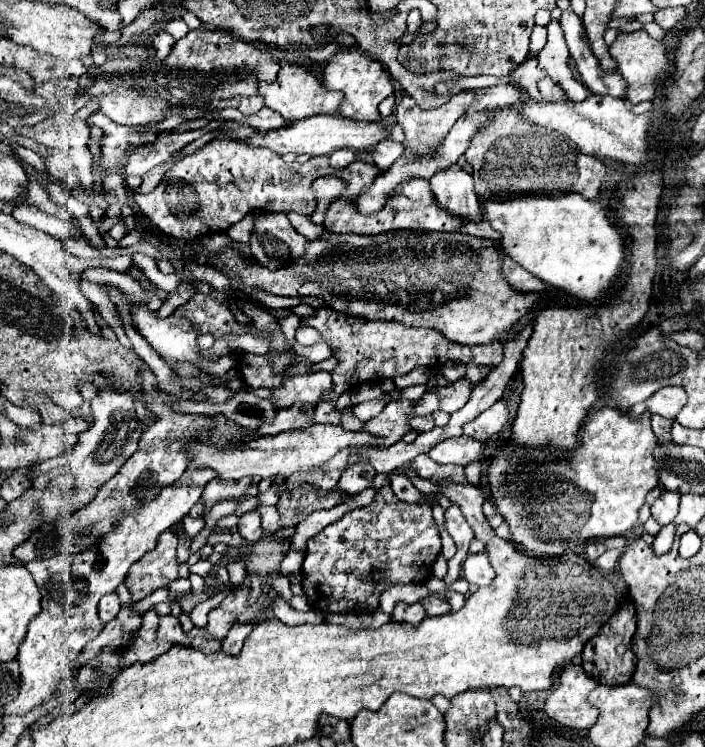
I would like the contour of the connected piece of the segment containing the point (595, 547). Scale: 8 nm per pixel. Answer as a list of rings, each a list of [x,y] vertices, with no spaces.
[[[595,540],[595,542],[589,542],[589,544],[587,544],[587,548],[585,548],[585,556],[587,556],[589,562],[595,562],[605,550],[607,550],[605,544],[603,544],[601,540]]]

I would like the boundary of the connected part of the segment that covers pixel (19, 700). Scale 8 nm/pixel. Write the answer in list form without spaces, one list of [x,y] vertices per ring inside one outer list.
[[[189,468],[181,480],[175,480],[169,488],[161,488],[161,496],[157,496],[157,500],[149,500],[149,504],[133,508],[129,516],[121,516],[121,520],[117,520],[117,528],[101,536],[93,548],[75,554],[75,558],[55,556],[25,564],[41,592],[43,610],[31,620],[27,638],[19,648],[17,660],[21,664],[21,690],[19,696],[5,706],[3,714],[27,714],[33,706],[39,706],[55,692],[63,674],[75,666],[75,660],[85,644],[97,638],[103,628],[97,614],[101,596],[115,592],[115,588],[125,580],[129,568],[155,548],[161,532],[183,520],[189,508],[201,498],[205,484],[213,478],[215,472],[209,472],[209,468]]]

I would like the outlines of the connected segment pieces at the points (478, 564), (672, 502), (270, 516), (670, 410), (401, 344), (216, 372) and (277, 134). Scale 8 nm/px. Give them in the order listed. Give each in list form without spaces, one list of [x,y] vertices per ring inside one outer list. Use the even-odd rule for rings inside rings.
[[[485,552],[469,554],[467,560],[463,562],[463,578],[469,584],[477,584],[477,586],[491,584],[495,578],[495,570],[489,562],[489,556]]]
[[[663,490],[659,494],[659,498],[651,504],[651,514],[661,526],[665,526],[665,524],[675,520],[675,516],[679,512],[679,496],[681,496],[679,492]]]
[[[261,506],[261,520],[263,520],[263,530],[265,532],[275,532],[279,530],[279,514],[275,506]]]
[[[665,386],[645,402],[645,412],[655,412],[665,418],[675,418],[677,412],[685,406],[685,402],[687,394],[681,386]]]
[[[329,306],[317,308],[311,316],[301,318],[301,326],[315,328],[323,342],[329,344],[333,358],[337,360],[333,376],[333,388],[323,392],[319,402],[337,402],[337,398],[345,392],[347,386],[359,386],[361,382],[379,382],[393,376],[403,376],[417,366],[425,366],[437,370],[445,362],[463,362],[463,364],[487,364],[495,366],[503,358],[503,346],[499,340],[485,346],[461,346],[451,344],[433,328],[409,328],[397,322],[361,322],[353,316],[345,316],[335,312]]]
[[[133,304],[133,324],[135,328],[147,338],[147,342],[169,362],[175,364],[179,360],[187,360],[191,364],[197,364],[199,368],[203,368],[207,374],[213,376],[223,376],[231,366],[233,366],[233,358],[225,356],[219,362],[209,362],[209,360],[201,360],[199,358],[199,348],[197,348],[197,332],[193,328],[193,324],[189,324],[189,320],[185,318],[177,318],[177,316],[169,316],[169,318],[157,318],[155,312],[147,310],[145,306],[135,306]]]
[[[319,114],[319,116],[299,120],[291,126],[279,128],[279,130],[257,132],[255,136],[241,140],[241,142],[247,142],[251,146],[265,146],[279,154],[293,152],[293,154],[309,154],[309,156],[329,156],[337,148],[351,148],[355,152],[367,152],[367,148],[371,148],[377,142],[387,140],[387,138],[389,138],[389,132],[385,130],[385,126],[381,126],[377,122],[357,122],[357,120],[347,120],[343,116],[337,116],[337,114],[333,114],[333,116]]]

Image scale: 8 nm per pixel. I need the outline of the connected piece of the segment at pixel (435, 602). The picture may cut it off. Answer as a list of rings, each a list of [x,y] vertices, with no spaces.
[[[429,594],[427,598],[421,600],[427,616],[441,616],[441,614],[447,614],[451,610],[449,602],[443,598],[443,596],[437,596],[437,594]]]

